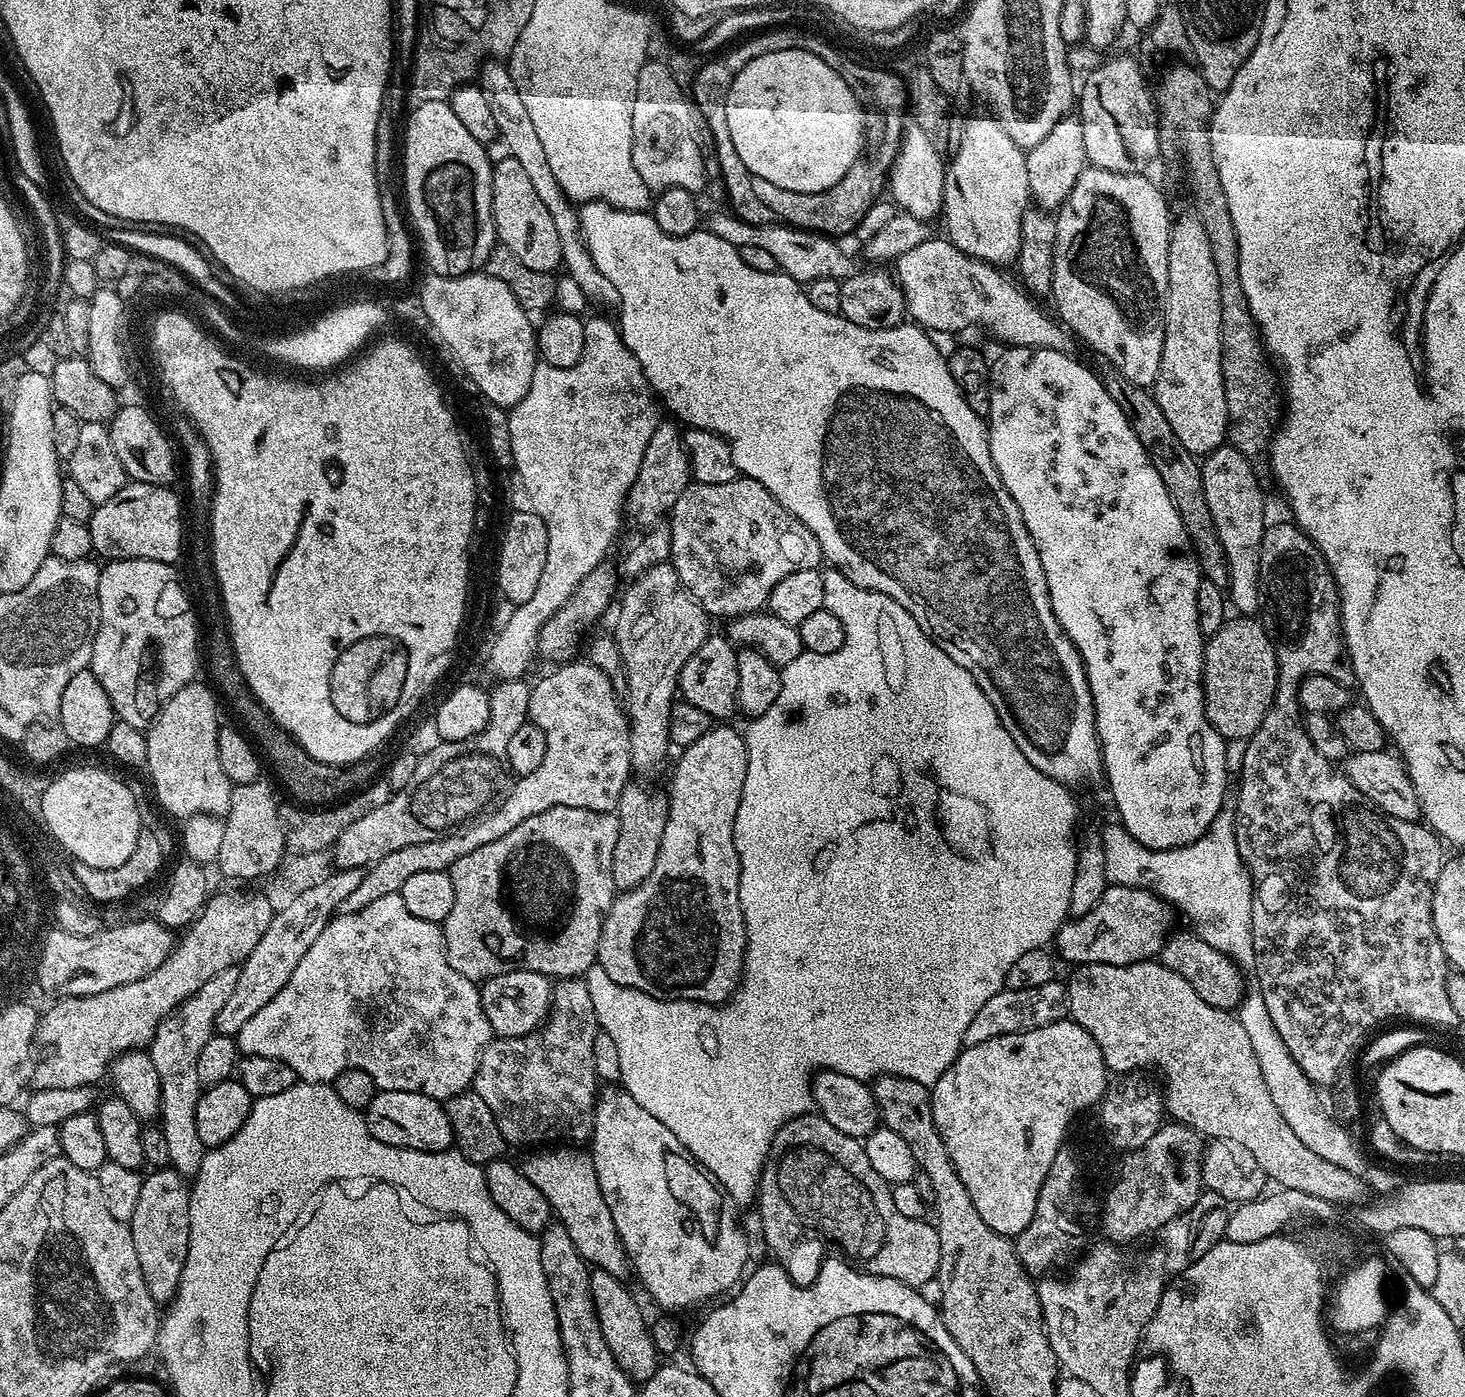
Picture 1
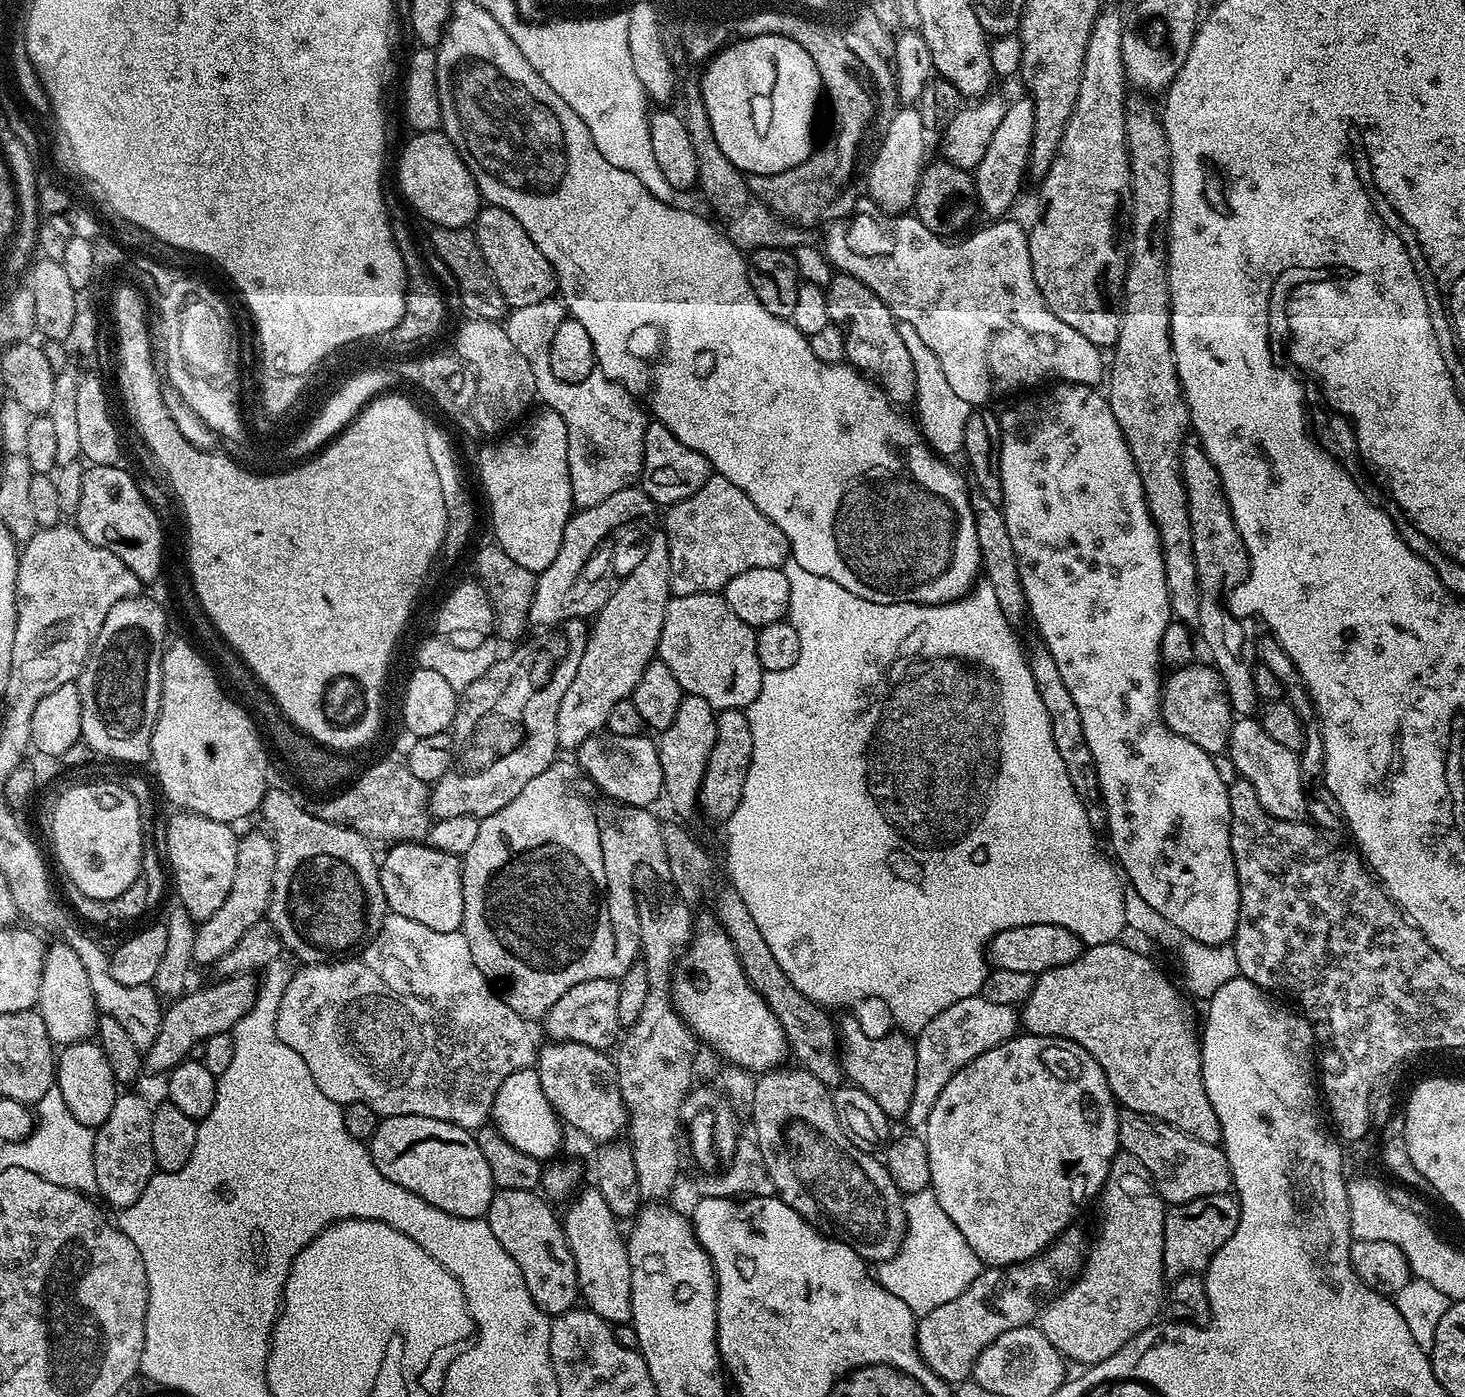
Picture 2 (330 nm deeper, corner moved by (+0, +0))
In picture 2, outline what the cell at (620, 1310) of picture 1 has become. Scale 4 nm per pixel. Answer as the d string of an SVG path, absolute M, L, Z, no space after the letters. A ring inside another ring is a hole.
M595 1186L586 1188L577 1191L571 1197L570 1203L567 1205L567 1207L569 1206L568 1213L563 1213L562 1216L564 1233L568 1239L570 1250L574 1254L574 1266L576 1267L580 1296L590 1311L607 1320L609 1324L613 1326L627 1324L632 1319L632 1287L630 1286L628 1246L622 1232L620 1236L619 1226L616 1225L619 1224L618 1218L612 1213L610 1206L606 1206L606 1198L602 1198L602 1194Z

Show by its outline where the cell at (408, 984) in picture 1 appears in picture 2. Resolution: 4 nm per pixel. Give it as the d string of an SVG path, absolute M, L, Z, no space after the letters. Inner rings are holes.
M395 914L384 917L380 925L380 933L370 944L359 949L358 954L347 958L334 960L326 964L310 964L293 971L292 981L286 986L282 994L282 1002L278 1006L276 1015L276 1039L280 1040L310 1070L314 1082L318 1082L318 1090L326 1094L338 1105L350 1102L362 1102L374 1109L377 1116L421 1116L422 1118L438 1118L442 1122L457 1124L459 1128L475 1130L485 1127L492 1114L494 1094L498 1094L498 1086L506 1082L510 1074L523 1068L533 1067L538 1055L538 1043L532 1037L529 1021L520 1016L494 991L493 985L474 966L474 954L470 954L470 942L466 942L463 931L439 932L430 930L430 926L422 926L422 922L414 922L410 918L402 918Z

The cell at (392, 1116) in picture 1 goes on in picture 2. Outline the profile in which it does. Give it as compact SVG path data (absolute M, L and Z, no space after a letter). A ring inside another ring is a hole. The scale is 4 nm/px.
M385 1116L370 1141L372 1161L378 1170L390 1182L398 1182L398 1186L406 1186L418 1198L426 1198L430 1206L438 1206L438 1210L446 1210L446 1214L454 1214L458 1218L481 1219L487 1213L494 1185L490 1166L486 1166L486 1158L482 1158L482 1150L478 1150L475 1135L469 1129L459 1128L457 1124L442 1122L438 1118L422 1118L421 1116Z

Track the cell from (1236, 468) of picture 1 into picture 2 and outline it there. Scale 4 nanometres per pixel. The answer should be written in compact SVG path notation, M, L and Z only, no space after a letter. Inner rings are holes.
M1188 442L1181 448L1180 469L1190 510L1190 534L1194 534L1194 562L1198 570L1200 595L1196 619L1200 628L1199 639L1202 644L1204 639L1212 655L1211 663L1224 685L1233 713L1240 718L1252 718L1258 712L1258 697L1252 685L1250 665L1257 659L1258 644L1254 636L1252 640L1251 634L1244 629L1245 621L1234 616L1226 603L1226 597L1248 577L1248 551L1242 542L1242 534L1238 534L1228 499L1224 497L1218 470L1214 470L1199 443Z

